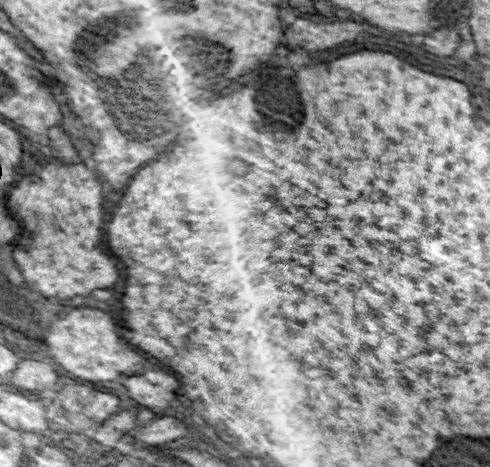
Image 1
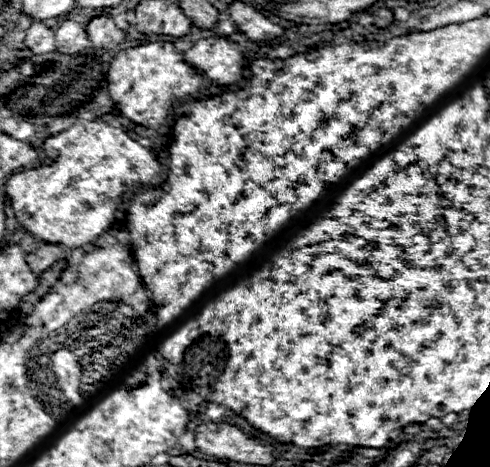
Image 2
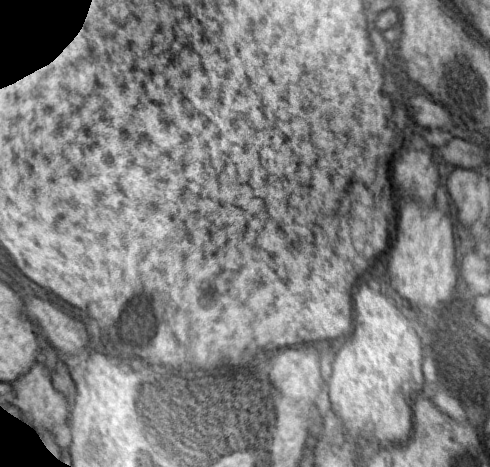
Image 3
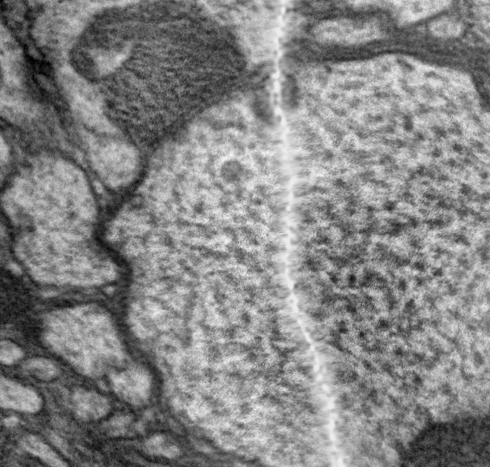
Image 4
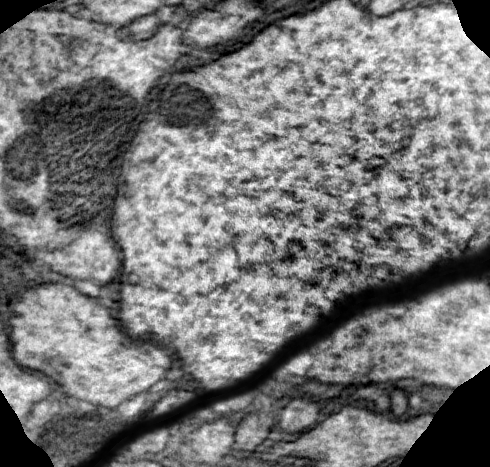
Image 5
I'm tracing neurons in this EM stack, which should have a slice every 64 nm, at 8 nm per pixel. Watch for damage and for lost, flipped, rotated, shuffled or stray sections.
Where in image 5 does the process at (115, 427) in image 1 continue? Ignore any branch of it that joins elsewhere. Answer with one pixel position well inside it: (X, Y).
(256, 428)

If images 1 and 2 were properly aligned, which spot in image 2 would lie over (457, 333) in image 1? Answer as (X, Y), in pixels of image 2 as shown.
(469, 226)

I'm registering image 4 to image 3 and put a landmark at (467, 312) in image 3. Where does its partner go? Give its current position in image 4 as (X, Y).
(21, 338)

